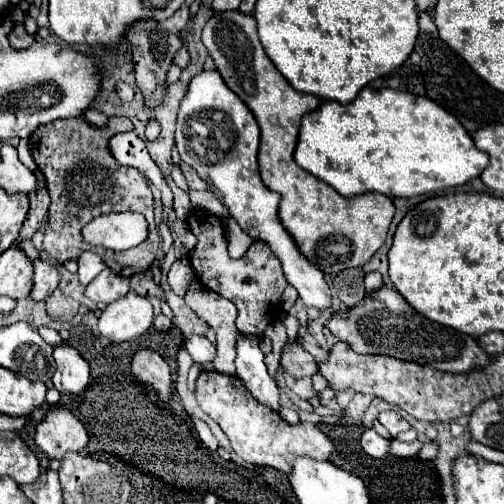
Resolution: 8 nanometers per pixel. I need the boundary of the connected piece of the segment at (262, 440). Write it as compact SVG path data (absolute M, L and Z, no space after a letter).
M202 371L196 381L196 399L204 413L208 413L228 435L232 449L254 465L282 465L282 471L290 469L290 461L298 453L306 453L314 459L328 459L334 451L346 451L352 455L352 449L346 445L334 445L316 425L298 423L288 425L274 409L260 405L250 391L242 385L238 377L222 375L218 371Z

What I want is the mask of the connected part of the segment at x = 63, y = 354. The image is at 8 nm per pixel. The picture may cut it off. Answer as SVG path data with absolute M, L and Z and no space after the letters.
M68 343L54 345L54 361L56 373L52 377L54 387L60 393L74 393L80 395L90 381L90 367L82 359L82 355Z

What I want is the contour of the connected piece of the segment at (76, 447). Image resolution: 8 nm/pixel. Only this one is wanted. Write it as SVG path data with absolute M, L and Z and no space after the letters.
M66 407L50 409L36 428L35 443L50 457L62 459L66 451L80 451L88 445L88 431Z

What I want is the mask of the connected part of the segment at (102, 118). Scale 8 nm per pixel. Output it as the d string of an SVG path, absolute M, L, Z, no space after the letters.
M88 109L88 111L82 115L82 119L88 121L88 123L92 123L92 125L96 125L96 127L104 127L104 125L108 123L108 117L106 117L104 113L96 111L96 109Z

